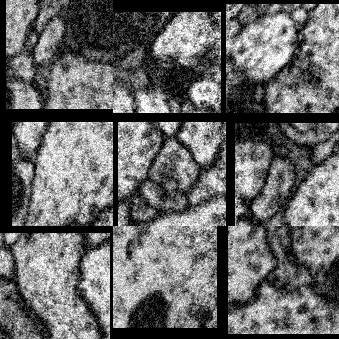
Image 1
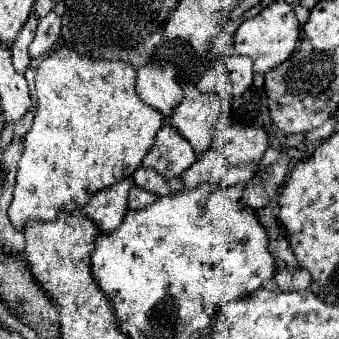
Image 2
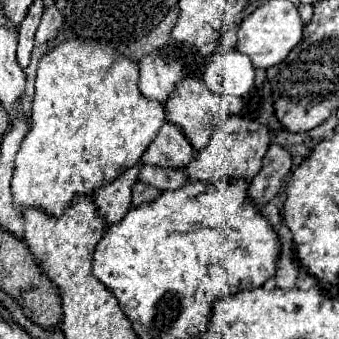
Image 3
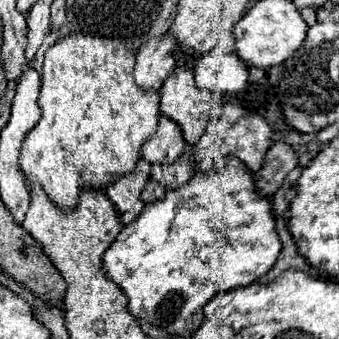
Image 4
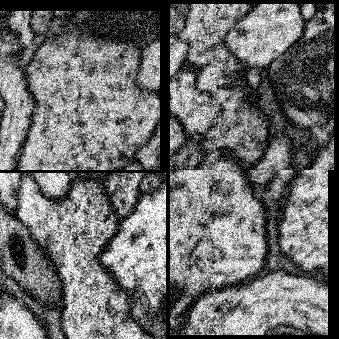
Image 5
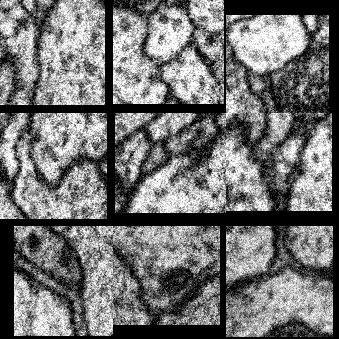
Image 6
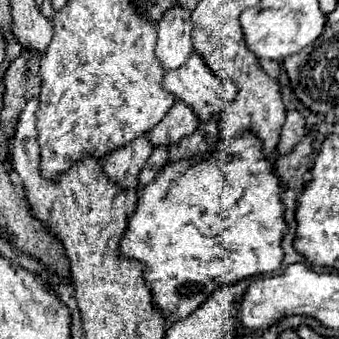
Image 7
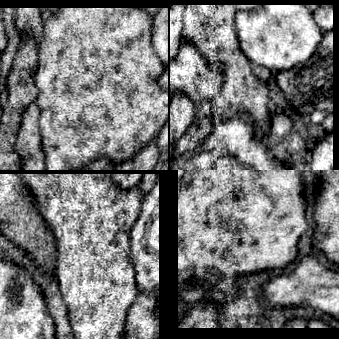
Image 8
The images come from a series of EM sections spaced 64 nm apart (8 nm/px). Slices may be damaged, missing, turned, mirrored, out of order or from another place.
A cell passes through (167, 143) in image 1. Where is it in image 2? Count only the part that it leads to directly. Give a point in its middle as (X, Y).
(172, 154)

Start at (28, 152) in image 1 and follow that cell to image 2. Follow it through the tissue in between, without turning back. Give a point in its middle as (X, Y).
(14, 89)

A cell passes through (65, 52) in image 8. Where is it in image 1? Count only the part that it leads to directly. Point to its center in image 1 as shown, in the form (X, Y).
(104, 146)

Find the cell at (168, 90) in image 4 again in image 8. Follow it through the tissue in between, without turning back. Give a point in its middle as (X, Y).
(190, 73)

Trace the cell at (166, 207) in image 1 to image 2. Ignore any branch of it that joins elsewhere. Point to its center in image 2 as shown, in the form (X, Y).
(146, 178)

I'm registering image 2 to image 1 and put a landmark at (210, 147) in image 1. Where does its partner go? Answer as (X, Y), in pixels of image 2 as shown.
(208, 139)

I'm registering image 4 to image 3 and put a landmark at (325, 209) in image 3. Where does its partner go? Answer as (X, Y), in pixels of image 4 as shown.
(328, 202)

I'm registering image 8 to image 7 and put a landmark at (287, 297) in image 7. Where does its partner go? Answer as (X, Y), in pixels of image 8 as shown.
(296, 295)

